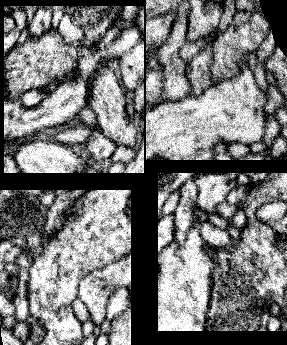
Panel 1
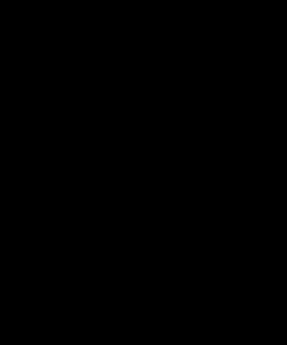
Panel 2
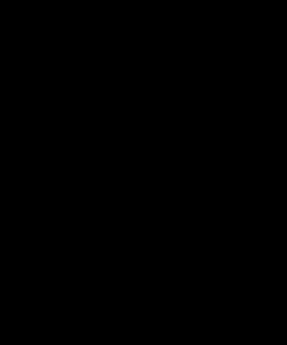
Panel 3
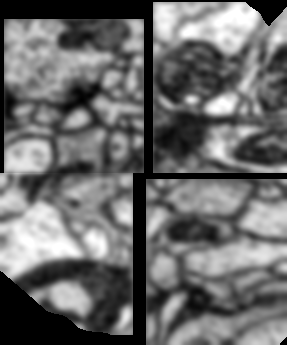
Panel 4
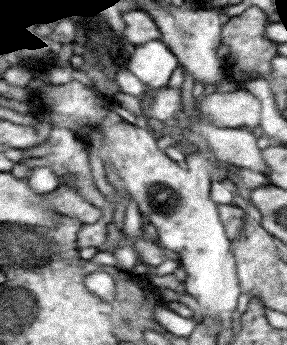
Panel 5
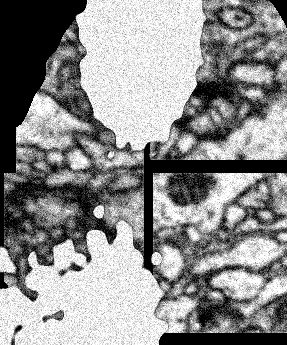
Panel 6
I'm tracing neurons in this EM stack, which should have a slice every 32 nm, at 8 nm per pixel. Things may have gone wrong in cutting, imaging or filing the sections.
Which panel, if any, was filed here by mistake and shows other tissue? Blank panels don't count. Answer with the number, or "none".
4

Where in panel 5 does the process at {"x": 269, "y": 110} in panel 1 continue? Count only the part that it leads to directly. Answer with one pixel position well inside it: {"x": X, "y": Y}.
{"x": 225, "y": 336}

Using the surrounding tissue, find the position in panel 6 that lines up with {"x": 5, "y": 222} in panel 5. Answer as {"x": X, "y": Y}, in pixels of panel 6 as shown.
{"x": 70, "y": 109}

